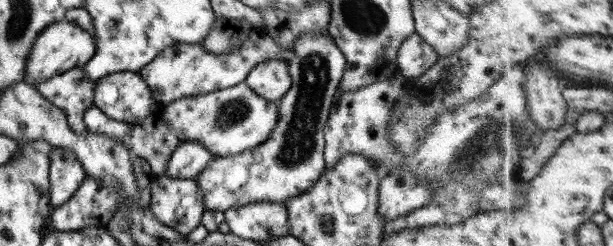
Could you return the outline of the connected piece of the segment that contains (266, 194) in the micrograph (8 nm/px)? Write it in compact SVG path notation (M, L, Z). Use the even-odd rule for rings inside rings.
M303 34L297 38L292 57L288 61L291 78L290 89L278 101L280 119L271 137L253 149L248 149L235 156L213 157L208 166L195 178L202 197L204 209L223 211L234 206L246 205L252 202L285 202L290 197L308 191L316 184L326 171L324 159L324 124L334 109L347 62L341 49L335 45L332 37L326 34Z

